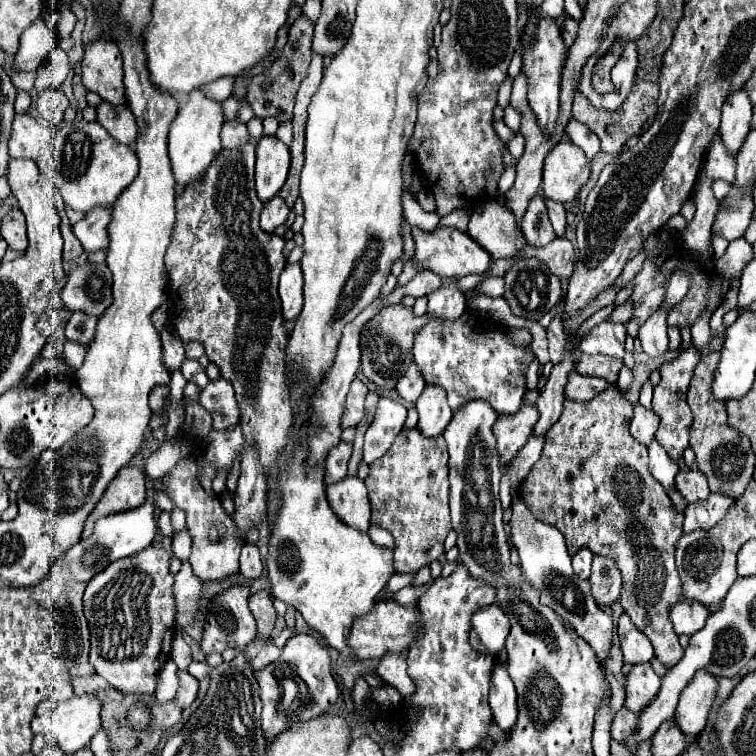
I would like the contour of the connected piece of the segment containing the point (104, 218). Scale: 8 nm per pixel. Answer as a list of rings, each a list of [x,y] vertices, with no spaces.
[[[94,208],[88,212],[80,222],[72,226],[74,236],[82,242],[84,250],[98,252],[98,250],[108,250],[108,224],[112,218],[112,208]]]

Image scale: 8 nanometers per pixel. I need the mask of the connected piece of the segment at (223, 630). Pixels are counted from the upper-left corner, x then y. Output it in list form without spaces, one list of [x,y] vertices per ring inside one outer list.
[[[232,586],[226,592],[222,592],[220,596],[216,596],[210,604],[210,612],[208,612],[208,624],[204,628],[204,638],[202,638],[202,650],[204,654],[212,654],[212,652],[224,652],[226,648],[236,648],[236,650],[244,650],[248,642],[254,640],[256,636],[256,622],[254,616],[248,608],[248,596],[250,590],[248,586]]]

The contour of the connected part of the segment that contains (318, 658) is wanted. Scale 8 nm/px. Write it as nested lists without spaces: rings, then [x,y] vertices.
[[[294,634],[282,648],[280,658],[256,672],[256,680],[260,684],[262,700],[262,730],[268,740],[274,740],[298,722],[326,714],[340,696],[338,684],[332,676],[328,648],[310,634]]]

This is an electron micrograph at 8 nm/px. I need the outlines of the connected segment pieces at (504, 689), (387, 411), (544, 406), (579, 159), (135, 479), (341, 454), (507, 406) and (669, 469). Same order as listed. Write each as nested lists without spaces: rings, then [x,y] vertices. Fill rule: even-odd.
[[[504,664],[496,666],[492,672],[488,702],[492,708],[494,722],[498,724],[500,730],[508,732],[516,724],[518,708],[516,708],[516,690],[514,690],[512,678],[508,676]]]
[[[380,398],[376,416],[366,432],[366,440],[388,448],[394,442],[396,434],[402,430],[404,420],[406,420],[406,406],[402,402],[392,398]]]
[[[568,350],[566,358],[552,368],[552,374],[546,382],[546,386],[540,390],[536,408],[540,412],[540,418],[532,430],[534,436],[546,436],[548,428],[560,418],[562,404],[564,404],[564,380],[568,380],[568,372],[574,370],[578,350]]]
[[[560,140],[544,160],[542,192],[554,202],[572,202],[590,176],[590,160],[570,140]]]
[[[126,464],[124,468],[120,468],[116,478],[108,484],[100,502],[86,518],[82,538],[88,538],[92,534],[92,528],[94,528],[92,524],[100,516],[108,516],[108,514],[136,508],[136,506],[144,504],[144,500],[146,500],[146,474],[140,466]]]
[[[340,442],[336,448],[332,448],[326,460],[326,476],[324,476],[326,484],[334,484],[346,476],[346,464],[350,460],[350,454],[352,454],[352,444]]]
[[[466,310],[456,320],[432,318],[418,334],[414,342],[414,362],[420,368],[426,384],[440,386],[448,392],[448,404],[452,412],[458,412],[470,400],[486,400],[498,414],[514,414],[520,410],[522,396],[526,392],[526,370],[534,360],[530,346],[514,346],[506,334],[506,328],[492,322],[480,320],[479,315]]]
[[[656,440],[648,446],[648,452],[650,452],[650,472],[652,472],[652,476],[664,486],[666,492],[674,490],[674,478],[680,470],[680,464],[674,462]]]

